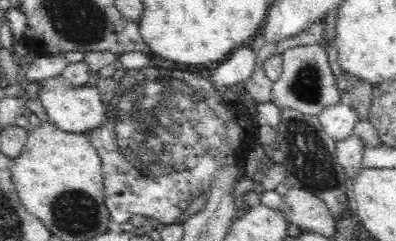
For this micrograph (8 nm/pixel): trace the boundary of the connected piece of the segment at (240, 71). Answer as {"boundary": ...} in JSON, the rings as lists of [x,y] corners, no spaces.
{"boundary":[[[245,45],[239,51],[232,52],[216,70],[212,70],[211,81],[219,88],[232,86],[236,82],[245,82],[256,66],[257,52],[253,50],[252,45]]]}

